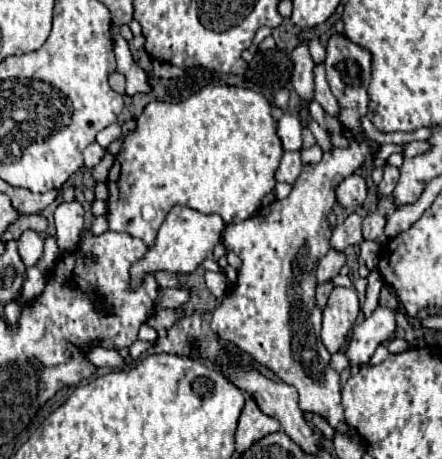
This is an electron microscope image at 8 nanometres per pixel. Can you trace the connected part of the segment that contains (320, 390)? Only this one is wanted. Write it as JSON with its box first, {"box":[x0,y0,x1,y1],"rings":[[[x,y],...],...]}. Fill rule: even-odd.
{"box":[211,129,379,435],"rings":[[[343,129],[349,145],[345,149],[333,147],[331,151],[323,153],[323,159],[317,165],[303,165],[301,175],[293,183],[291,195],[285,199],[275,199],[273,203],[261,207],[253,217],[243,223],[231,223],[223,229],[221,241],[227,251],[233,251],[241,259],[241,271],[237,275],[239,283],[229,295],[223,299],[221,307],[211,315],[213,331],[237,345],[239,351],[251,355],[257,363],[267,365],[277,373],[277,377],[289,385],[293,385],[299,393],[299,407],[303,411],[313,411],[323,415],[323,419],[341,435],[347,435],[349,427],[343,417],[341,407],[341,385],[339,373],[331,367],[331,355],[327,353],[325,345],[321,343],[321,311],[315,307],[315,265],[317,261],[329,251],[331,239],[331,225],[327,221],[333,205],[337,203],[335,191],[339,183],[353,175],[365,161],[375,157],[379,151],[379,143],[371,137],[359,141],[359,137],[351,129]]]}

